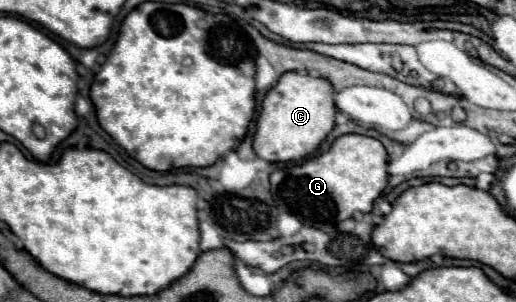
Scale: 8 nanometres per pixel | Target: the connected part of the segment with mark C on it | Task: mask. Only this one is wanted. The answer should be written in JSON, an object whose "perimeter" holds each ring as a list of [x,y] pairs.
{"perimeter":[[[285,72],[263,100],[253,138],[255,154],[267,162],[293,162],[311,156],[335,126],[337,108],[333,94],[335,90],[325,78]]]}

